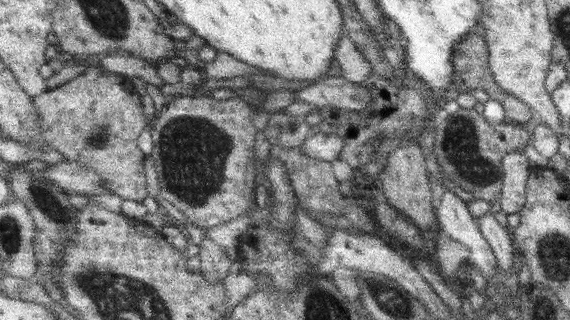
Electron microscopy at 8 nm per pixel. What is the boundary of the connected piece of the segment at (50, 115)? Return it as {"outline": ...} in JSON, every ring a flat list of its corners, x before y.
{"outline":[[101,63,87,68,81,75,59,88,48,90,34,102,42,117,46,141,61,152,65,159,81,162,88,168,94,169,108,181,111,191,122,195,124,199,144,202,149,195,149,185,145,175,146,153,138,142,147,127,144,116,145,105,141,97,130,77,115,73]]}

